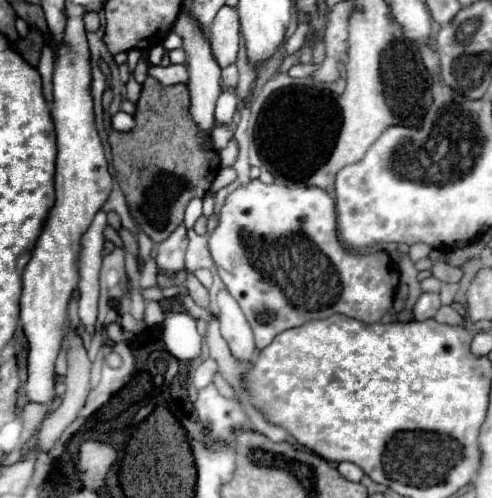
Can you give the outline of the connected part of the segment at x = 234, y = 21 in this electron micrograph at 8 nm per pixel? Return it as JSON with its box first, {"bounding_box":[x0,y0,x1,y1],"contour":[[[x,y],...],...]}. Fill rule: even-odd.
{"bounding_box":[211,5,239,67],"contour":[[[223,5],[211,25],[211,47],[219,67],[235,63],[239,51],[239,15],[235,7]]]}

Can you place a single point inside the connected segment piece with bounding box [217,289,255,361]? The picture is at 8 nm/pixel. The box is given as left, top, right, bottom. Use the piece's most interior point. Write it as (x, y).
(234, 327)

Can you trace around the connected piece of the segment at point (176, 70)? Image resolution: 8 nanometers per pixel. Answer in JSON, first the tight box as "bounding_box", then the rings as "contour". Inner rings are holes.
{"bounding_box":[149,65,187,85],"contour":[[[169,65],[169,67],[151,67],[149,75],[159,79],[163,85],[175,85],[175,83],[187,83],[187,67],[185,65]]]}

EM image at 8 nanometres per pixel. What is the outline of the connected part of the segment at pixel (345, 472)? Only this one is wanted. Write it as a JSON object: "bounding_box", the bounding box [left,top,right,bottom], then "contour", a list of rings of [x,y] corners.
{"bounding_box":[337,463,365,481],"contour":[[[339,463],[337,469],[339,469],[339,473],[341,473],[345,479],[349,479],[349,481],[361,481],[361,477],[365,475],[363,469],[357,467],[355,463]]]}

